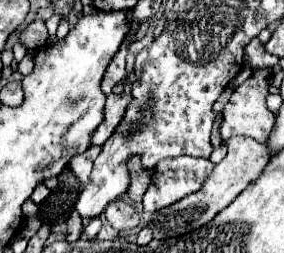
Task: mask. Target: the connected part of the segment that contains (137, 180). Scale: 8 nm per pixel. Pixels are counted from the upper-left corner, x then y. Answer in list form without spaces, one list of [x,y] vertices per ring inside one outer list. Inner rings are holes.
[[[139,156],[131,158],[129,160],[129,176],[131,176],[131,182],[129,182],[129,188],[127,188],[127,196],[131,202],[141,202],[147,186],[149,186],[149,178],[151,178],[151,172],[149,170],[141,170],[141,160]]]

